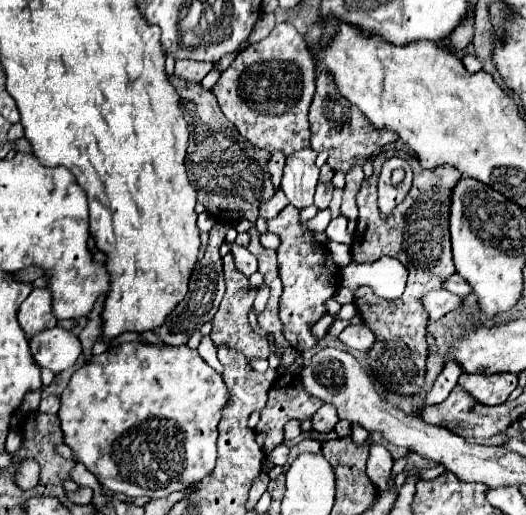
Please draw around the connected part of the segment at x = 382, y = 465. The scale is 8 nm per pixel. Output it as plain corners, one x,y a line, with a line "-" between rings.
371,444
371,454
366,463
366,473
369,480
379,488
387,490
391,488
391,468
393,468
393,456
385,446

